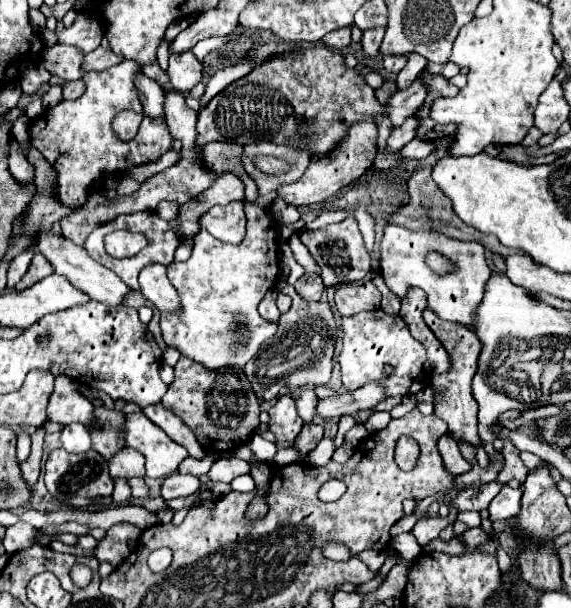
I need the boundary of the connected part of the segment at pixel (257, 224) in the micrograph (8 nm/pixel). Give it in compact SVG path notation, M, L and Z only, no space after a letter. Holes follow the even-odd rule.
M259 140L259 144L247 144L243 148L243 170L255 180L259 192L255 202L243 200L247 212L247 234L241 244L225 244L201 232L195 236L191 258L185 262L171 262L167 266L167 278L181 296L181 312L161 314L161 330L165 344L175 346L183 356L211 370L225 366L243 368L255 356L261 344L275 336L277 322L269 322L257 312L259 302L263 300L267 290L275 286L279 276L277 224L269 218L267 210L271 210L271 204L277 198L277 190L283 184L291 184L301 178L309 162L311 152L295 150L289 144L275 144L271 140ZM253 154L271 154L287 158L295 166L291 168L291 172L281 176L261 176L261 172L257 172L251 162Z

